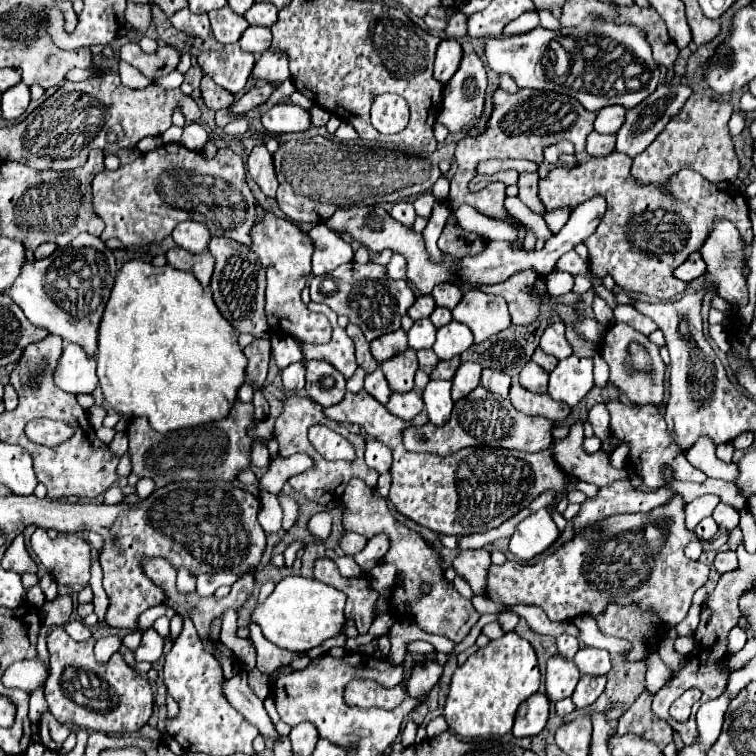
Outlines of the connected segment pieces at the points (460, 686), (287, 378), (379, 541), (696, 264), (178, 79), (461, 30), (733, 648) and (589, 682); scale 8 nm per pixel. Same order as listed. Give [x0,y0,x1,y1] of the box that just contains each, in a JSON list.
[[443,632,539,738],[283,362,305,392],[355,534,389,574],[673,252,705,282],[157,70,183,88],[445,12,467,38],[728,626,747,654],[573,676,605,710]]

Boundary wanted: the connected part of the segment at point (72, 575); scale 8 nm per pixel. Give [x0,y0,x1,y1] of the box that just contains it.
[31,528,91,586]

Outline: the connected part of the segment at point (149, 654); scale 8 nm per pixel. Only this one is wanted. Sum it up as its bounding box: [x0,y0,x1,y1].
[135,628,163,662]

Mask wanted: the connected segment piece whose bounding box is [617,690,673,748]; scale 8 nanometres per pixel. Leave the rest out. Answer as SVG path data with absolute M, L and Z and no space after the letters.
M645 690L637 698L637 702L619 718L617 734L631 732L631 734L637 734L641 738L655 742L659 748L665 748L673 740L673 728L665 720L659 720L653 714L651 700L653 696Z

